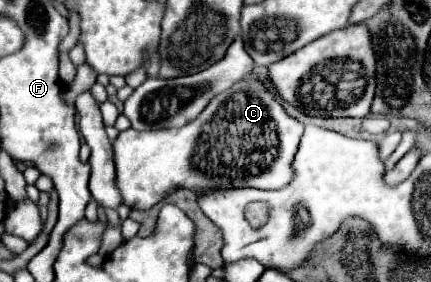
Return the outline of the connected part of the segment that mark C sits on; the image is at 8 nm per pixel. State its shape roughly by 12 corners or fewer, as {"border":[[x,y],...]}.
{"border":[[255,73],[113,143],[123,203],[279,189],[303,123]]}

